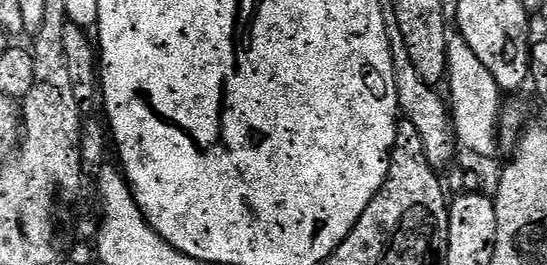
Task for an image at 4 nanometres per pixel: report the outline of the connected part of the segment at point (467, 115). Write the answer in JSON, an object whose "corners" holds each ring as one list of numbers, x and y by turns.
{"corners":[[458,32,448,35,447,86,452,127,456,130,457,143,480,158,494,157,500,136,502,91,494,76,490,76,490,68,486,68,486,64,482,64,482,60,474,56,474,48,470,48,470,44,466,44,466,40]]}

